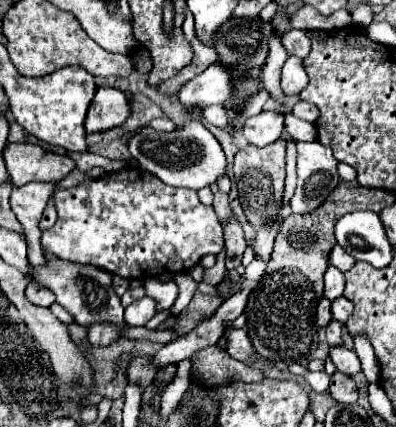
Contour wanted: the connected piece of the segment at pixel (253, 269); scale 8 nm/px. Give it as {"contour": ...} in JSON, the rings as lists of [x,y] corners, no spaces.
{"contour":[[[255,255],[253,261],[247,266],[245,277],[247,279],[257,279],[255,282],[259,282],[259,280],[265,273],[265,269],[266,264],[264,263],[264,261],[260,260],[260,258]]]}

